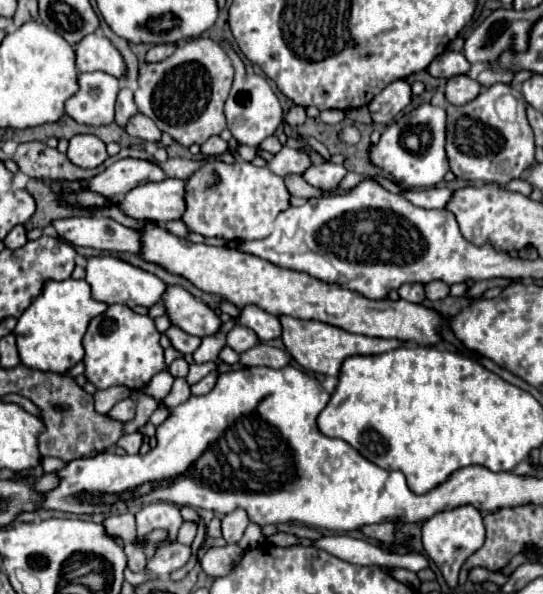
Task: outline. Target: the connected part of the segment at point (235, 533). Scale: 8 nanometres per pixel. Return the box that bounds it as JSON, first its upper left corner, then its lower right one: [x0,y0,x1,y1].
[222,509,250,543]

